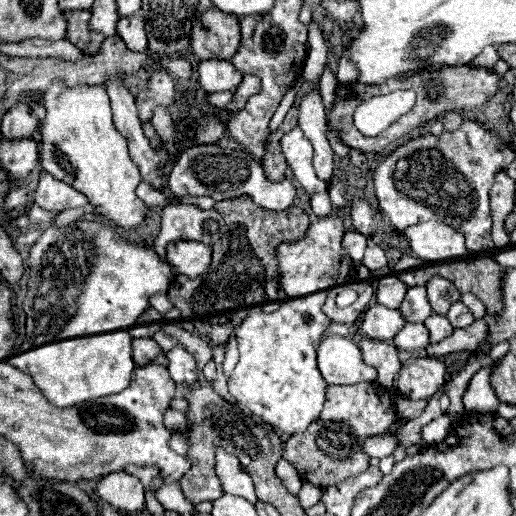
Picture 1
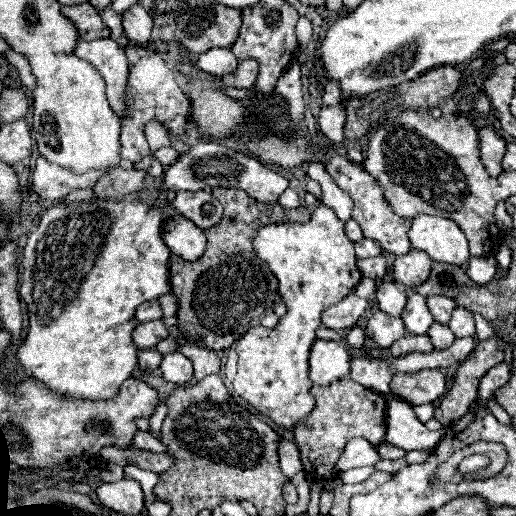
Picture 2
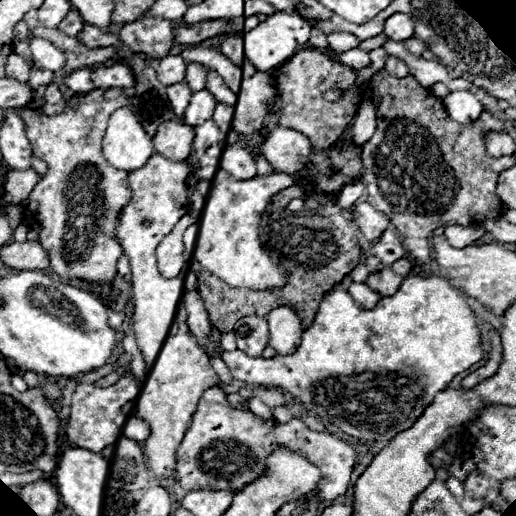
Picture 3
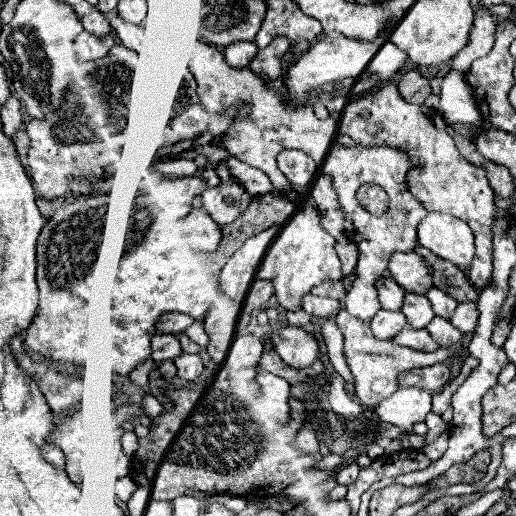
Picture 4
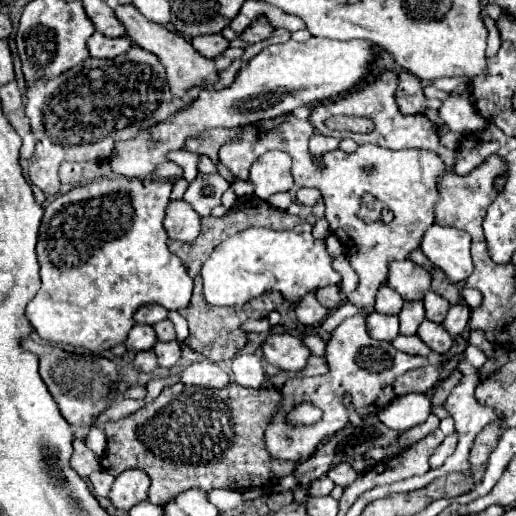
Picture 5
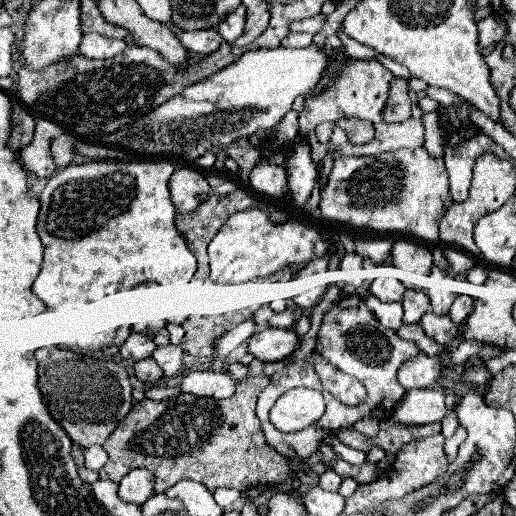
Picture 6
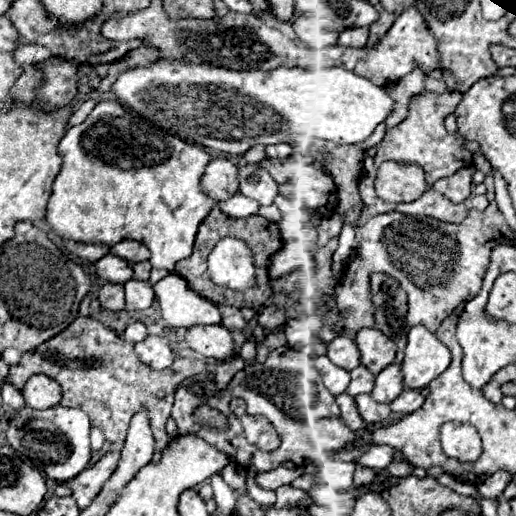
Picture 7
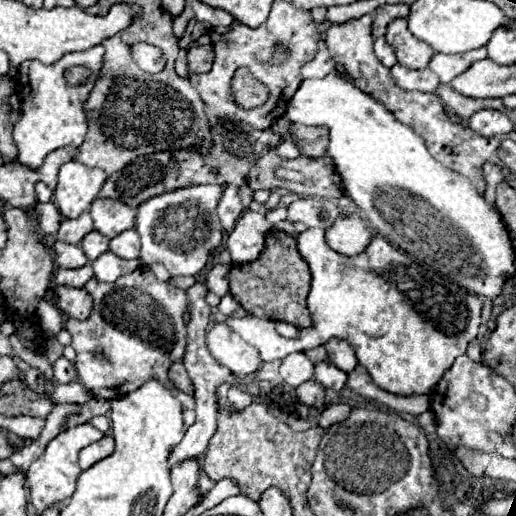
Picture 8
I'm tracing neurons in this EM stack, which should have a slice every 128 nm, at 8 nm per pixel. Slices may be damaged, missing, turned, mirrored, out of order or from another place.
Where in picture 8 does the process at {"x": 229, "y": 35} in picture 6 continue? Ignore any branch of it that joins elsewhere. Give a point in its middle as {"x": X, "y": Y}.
{"x": 381, "y": 49}

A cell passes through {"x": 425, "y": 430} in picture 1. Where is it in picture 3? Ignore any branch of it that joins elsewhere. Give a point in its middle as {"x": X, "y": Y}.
{"x": 259, "y": 44}

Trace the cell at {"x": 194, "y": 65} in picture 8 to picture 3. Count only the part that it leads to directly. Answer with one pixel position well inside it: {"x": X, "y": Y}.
{"x": 18, "y": 255}

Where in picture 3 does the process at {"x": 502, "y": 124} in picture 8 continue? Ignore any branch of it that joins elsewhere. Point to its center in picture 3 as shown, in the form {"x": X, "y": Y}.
{"x": 207, "y": 506}

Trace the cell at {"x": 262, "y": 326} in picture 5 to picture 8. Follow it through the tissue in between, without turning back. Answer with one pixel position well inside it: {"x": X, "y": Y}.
{"x": 408, "y": 323}

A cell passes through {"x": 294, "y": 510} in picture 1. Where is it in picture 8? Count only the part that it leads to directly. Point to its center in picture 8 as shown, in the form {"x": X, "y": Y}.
{"x": 252, "y": 448}

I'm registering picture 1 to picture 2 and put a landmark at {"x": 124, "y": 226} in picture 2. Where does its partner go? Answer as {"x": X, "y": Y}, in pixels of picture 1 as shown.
{"x": 127, "y": 235}

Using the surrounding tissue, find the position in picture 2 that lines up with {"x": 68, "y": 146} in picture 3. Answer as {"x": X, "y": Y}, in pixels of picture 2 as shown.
{"x": 476, "y": 196}

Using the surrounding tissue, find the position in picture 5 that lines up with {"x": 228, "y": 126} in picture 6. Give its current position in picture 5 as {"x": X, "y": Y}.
{"x": 234, "y": 120}

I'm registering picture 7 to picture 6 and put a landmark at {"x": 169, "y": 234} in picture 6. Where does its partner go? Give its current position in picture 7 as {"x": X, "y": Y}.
{"x": 181, "y": 213}

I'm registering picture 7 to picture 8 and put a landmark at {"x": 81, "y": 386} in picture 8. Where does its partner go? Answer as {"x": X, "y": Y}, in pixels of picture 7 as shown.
{"x": 255, "y": 478}

